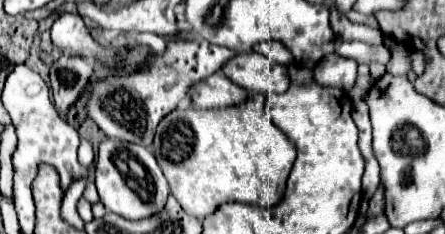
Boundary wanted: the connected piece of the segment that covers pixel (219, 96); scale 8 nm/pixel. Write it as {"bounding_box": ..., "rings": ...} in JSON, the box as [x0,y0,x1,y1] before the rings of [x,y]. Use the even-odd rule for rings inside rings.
{"bounding_box":[191,71,247,109],"rings":[[[221,71],[213,73],[191,87],[191,103],[195,107],[213,109],[239,105],[247,99],[247,91],[229,81]]]}

